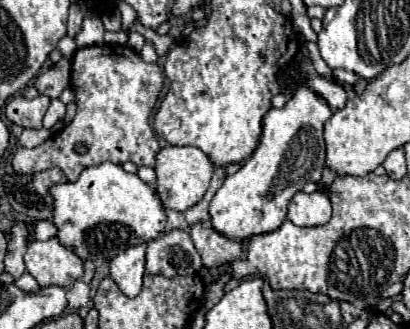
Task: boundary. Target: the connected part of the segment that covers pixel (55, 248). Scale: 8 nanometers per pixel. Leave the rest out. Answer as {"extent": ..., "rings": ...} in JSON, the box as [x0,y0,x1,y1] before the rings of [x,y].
{"extent":[24,238,82,288],"rings":[[[56,238],[46,242],[32,240],[24,254],[26,270],[36,278],[36,282],[44,286],[62,286],[70,288],[78,278],[82,278],[82,260],[64,248]]]}

